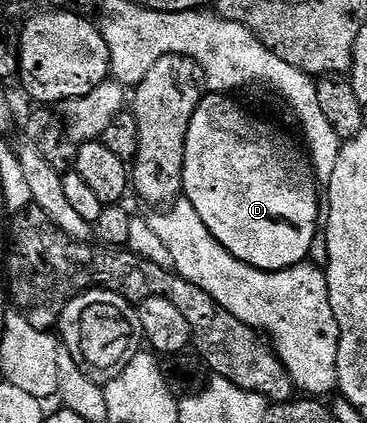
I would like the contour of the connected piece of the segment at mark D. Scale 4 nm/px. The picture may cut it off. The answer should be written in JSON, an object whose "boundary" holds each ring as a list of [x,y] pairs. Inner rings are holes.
{"boundary":[[[210,92],[203,95],[188,126],[182,183],[184,197],[196,208],[212,237],[240,262],[270,272],[294,267],[310,256],[310,247],[320,236],[320,185],[307,153],[303,149],[302,152],[268,121],[245,112],[234,98],[221,92]]]}

